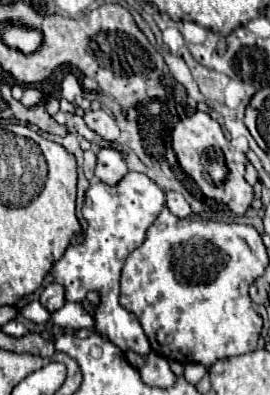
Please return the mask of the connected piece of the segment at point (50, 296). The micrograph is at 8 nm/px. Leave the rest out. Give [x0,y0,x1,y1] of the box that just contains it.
[40,283,66,311]

